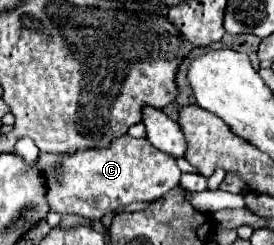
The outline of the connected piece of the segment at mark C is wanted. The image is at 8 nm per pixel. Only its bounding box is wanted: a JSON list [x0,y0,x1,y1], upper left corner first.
[37,134,181,220]

